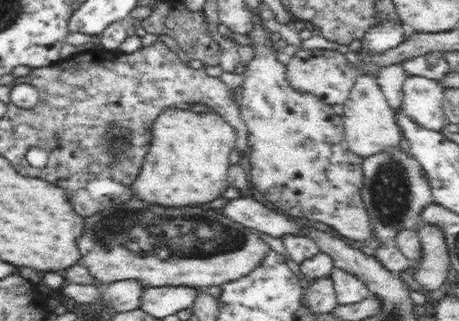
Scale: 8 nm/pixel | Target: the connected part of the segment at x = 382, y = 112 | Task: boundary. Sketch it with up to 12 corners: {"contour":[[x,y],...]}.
{"contour":[[375,76],[343,104],[349,150],[365,160],[402,150],[402,131]]}

